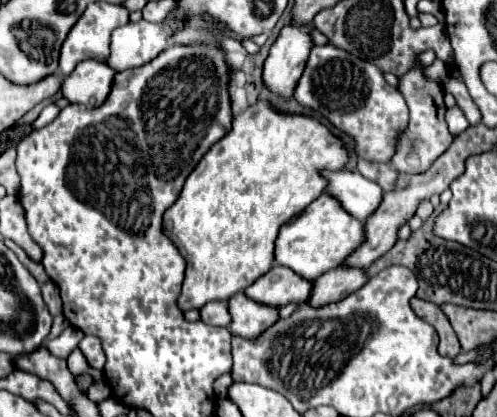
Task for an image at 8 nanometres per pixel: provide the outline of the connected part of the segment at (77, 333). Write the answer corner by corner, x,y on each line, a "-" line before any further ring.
68,326
58,337
47,340
44,346
55,356
67,359
84,337
84,333
73,326

